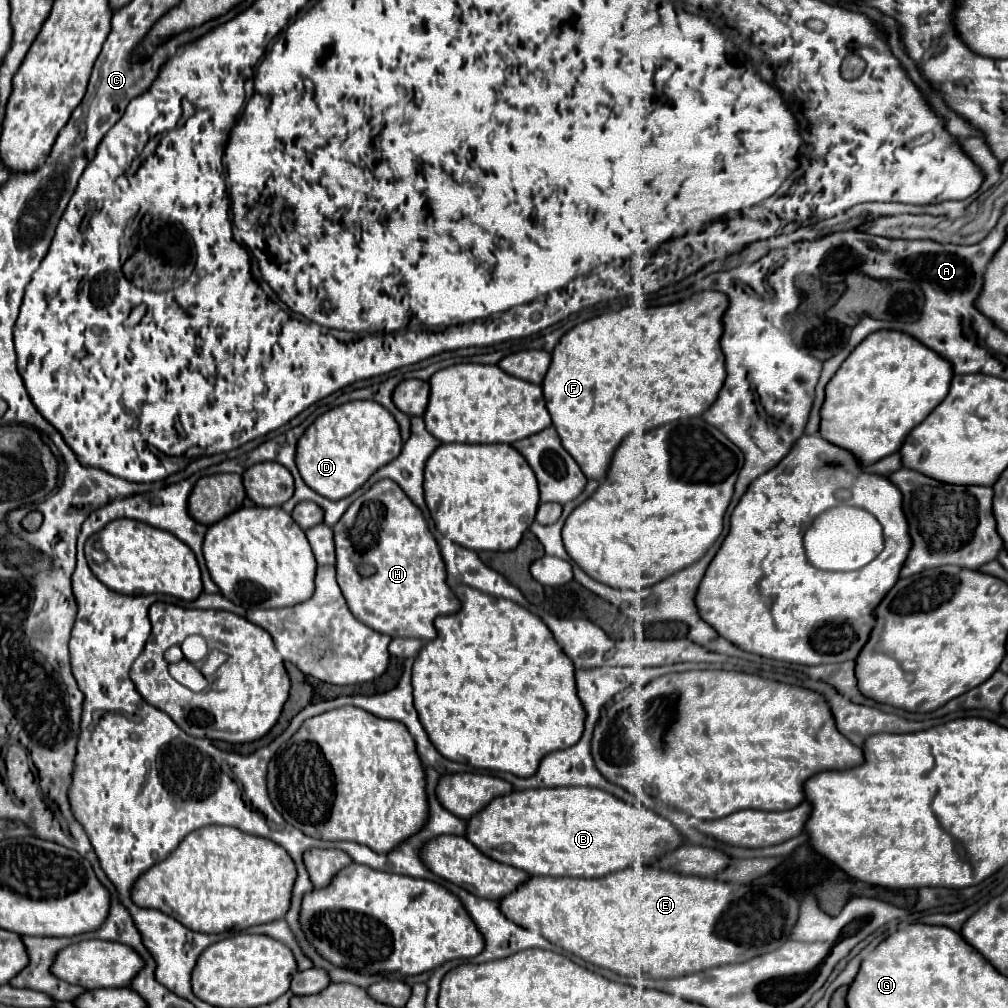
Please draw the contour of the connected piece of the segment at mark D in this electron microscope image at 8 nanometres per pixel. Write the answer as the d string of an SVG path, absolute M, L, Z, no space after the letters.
M352 401L320 415L300 437L296 465L310 489L338 501L360 489L380 467L388 465L402 449L400 427L388 409L376 401Z

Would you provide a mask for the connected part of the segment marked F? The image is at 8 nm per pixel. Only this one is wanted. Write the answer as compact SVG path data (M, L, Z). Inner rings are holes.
M702 291L692 295L690 299L684 299L680 303L672 303L672 305L664 305L664 307L638 307L638 305L630 305L624 307L616 313L604 313L596 319L584 321L580 325L576 325L574 329L570 329L560 343L554 347L552 351L552 363L550 369L544 377L542 383L542 391L544 391L544 399L546 399L546 409L552 417L552 425L556 427L564 449L576 459L576 463L580 465L580 469L584 471L584 475L588 479L596 479L602 481L606 477L606 471L610 467L612 461L612 453L616 451L616 447L620 445L620 441L624 437L628 437L628 433L648 433L660 425L666 425L668 421L676 421L676 419L686 419L686 417L700 417L718 397L724 379L726 379L726 369L724 369L724 353L720 349L720 337L724 331L724 323L722 317L728 311L728 297L720 291Z

